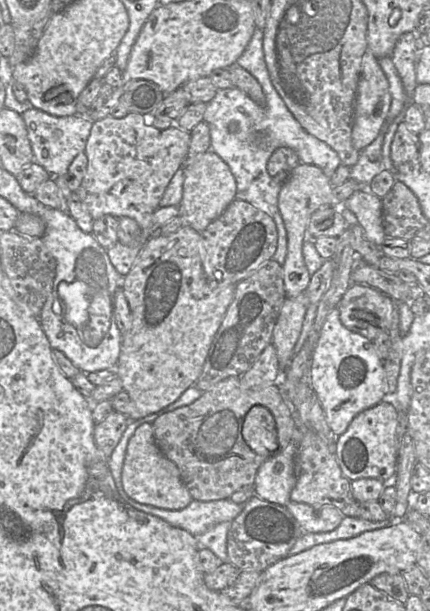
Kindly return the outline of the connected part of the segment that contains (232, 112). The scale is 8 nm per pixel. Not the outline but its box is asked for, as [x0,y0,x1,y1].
[203,27,341,266]

